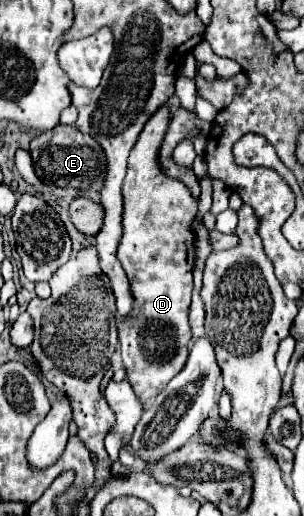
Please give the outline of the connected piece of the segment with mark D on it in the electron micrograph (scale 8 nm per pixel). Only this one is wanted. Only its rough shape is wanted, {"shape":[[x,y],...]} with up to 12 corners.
{"shape":[[168,106],[130,152],[118,320],[144,408],[192,340],[198,202],[158,166]]}

